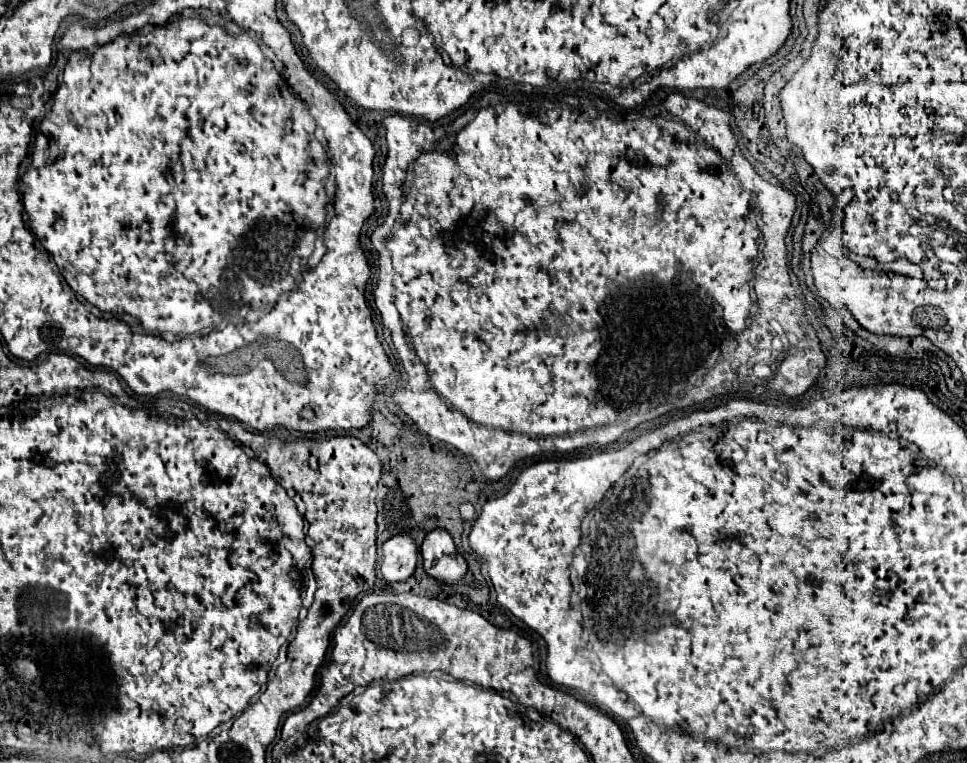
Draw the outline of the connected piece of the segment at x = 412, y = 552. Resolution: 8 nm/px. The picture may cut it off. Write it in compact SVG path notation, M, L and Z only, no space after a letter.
M393 535L383 543L381 573L387 581L405 581L417 565L417 545L409 535Z

